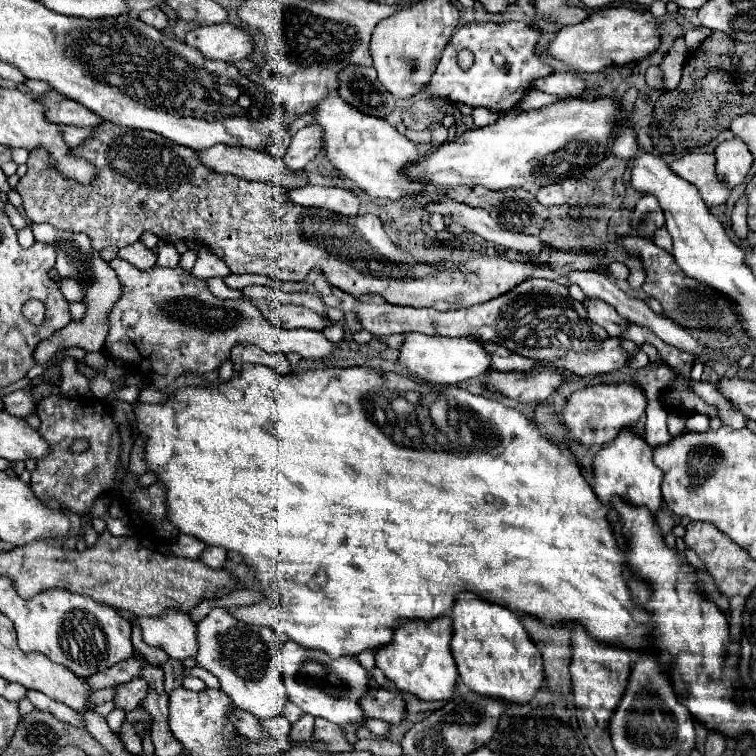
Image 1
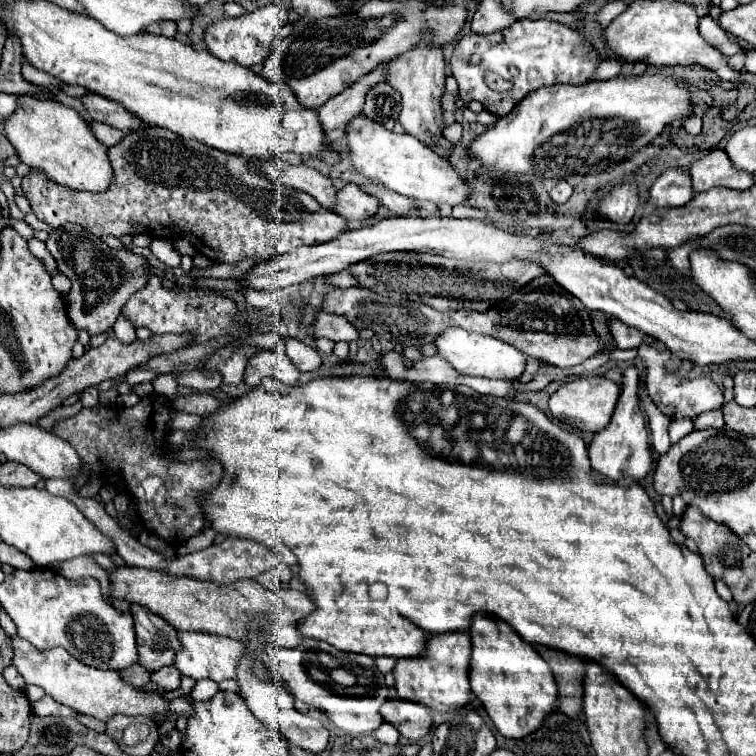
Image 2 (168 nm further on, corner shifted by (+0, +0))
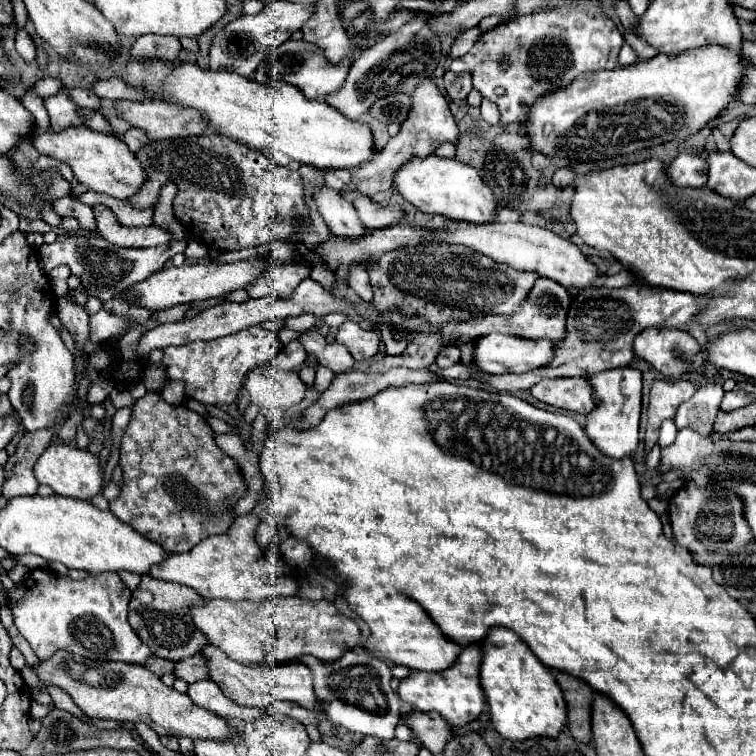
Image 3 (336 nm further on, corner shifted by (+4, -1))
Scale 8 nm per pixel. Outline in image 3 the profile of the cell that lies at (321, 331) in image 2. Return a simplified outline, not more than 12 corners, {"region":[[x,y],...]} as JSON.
{"region":[[345,321],[337,343],[345,345],[357,361],[379,353],[379,333]]}

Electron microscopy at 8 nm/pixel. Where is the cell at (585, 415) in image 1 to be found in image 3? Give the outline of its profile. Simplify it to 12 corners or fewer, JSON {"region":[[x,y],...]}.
{"region":[[585,377],[545,379],[531,395],[587,415],[595,409]]}

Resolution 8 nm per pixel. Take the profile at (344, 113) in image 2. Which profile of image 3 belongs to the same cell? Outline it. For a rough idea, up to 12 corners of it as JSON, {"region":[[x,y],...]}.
{"region":[[413,17],[361,51],[325,101],[359,119],[433,75],[441,37]]}

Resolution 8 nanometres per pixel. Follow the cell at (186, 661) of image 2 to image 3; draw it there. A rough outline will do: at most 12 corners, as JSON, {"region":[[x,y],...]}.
{"region":[[207,645],[211,681],[237,705],[291,701],[335,737],[307,665],[247,667]]}

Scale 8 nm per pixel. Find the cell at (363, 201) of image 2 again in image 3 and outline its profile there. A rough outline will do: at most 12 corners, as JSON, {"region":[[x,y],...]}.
{"region":[[369,197],[355,205],[369,229],[385,229],[405,221],[397,203],[375,207]]}

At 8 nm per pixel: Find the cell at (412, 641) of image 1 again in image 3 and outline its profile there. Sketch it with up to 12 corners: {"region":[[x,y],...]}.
{"region":[[481,645],[463,647],[453,667],[413,671],[397,693],[451,725],[477,721],[485,693]]}

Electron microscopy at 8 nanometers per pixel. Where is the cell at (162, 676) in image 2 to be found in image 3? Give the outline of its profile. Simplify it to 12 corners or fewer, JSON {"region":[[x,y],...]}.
{"region":[[205,657],[179,661],[175,677],[187,683],[209,679]]}

